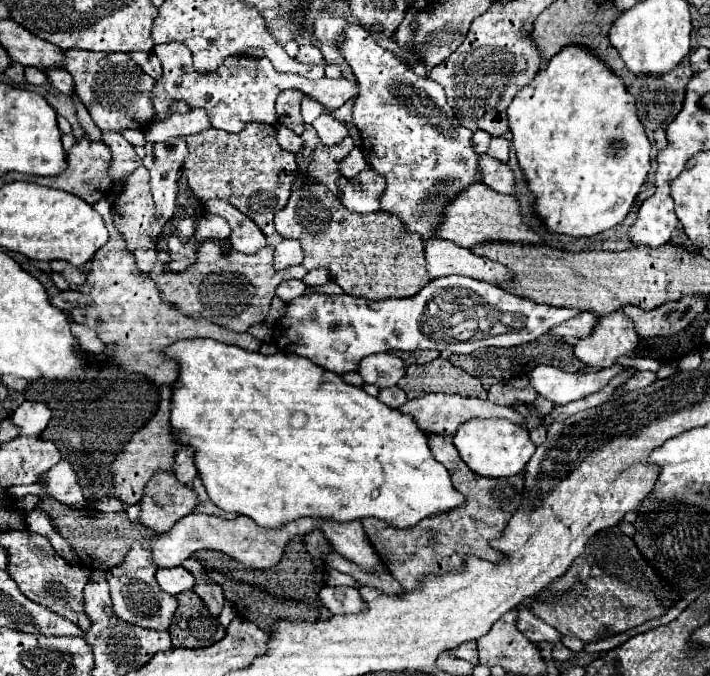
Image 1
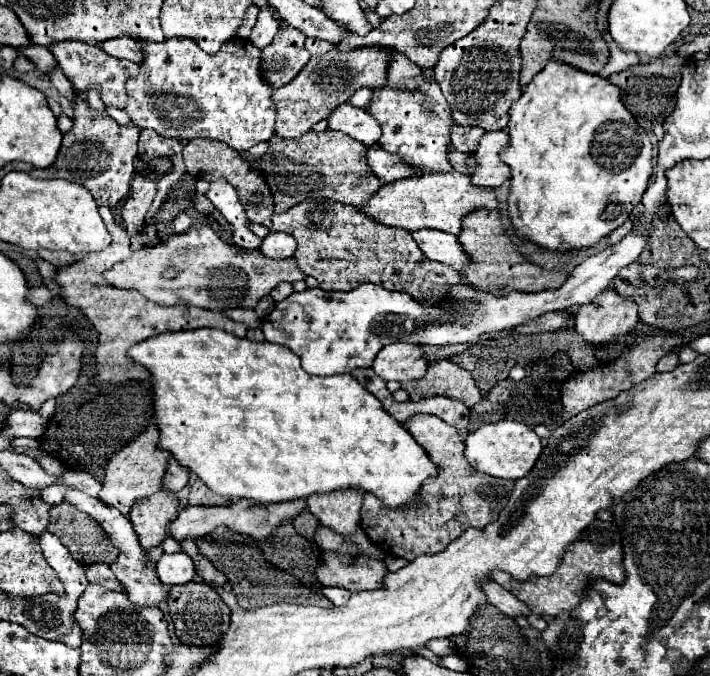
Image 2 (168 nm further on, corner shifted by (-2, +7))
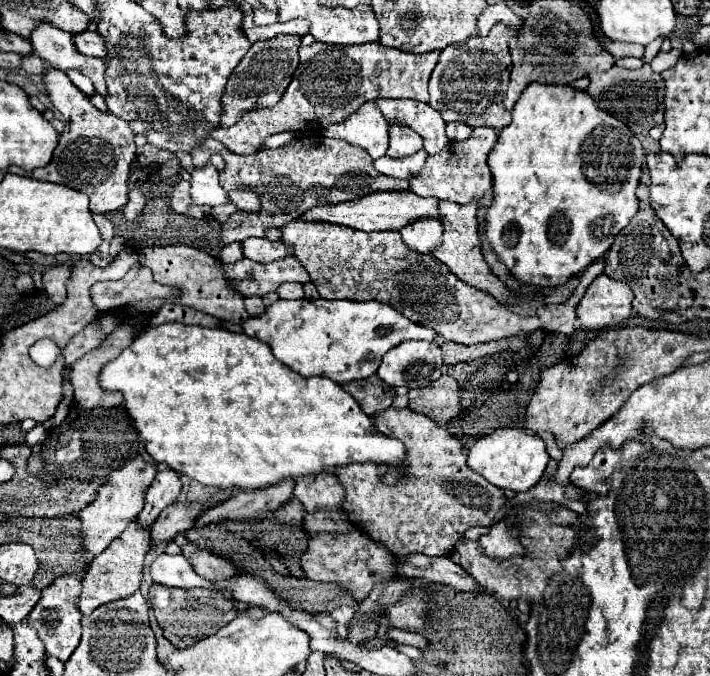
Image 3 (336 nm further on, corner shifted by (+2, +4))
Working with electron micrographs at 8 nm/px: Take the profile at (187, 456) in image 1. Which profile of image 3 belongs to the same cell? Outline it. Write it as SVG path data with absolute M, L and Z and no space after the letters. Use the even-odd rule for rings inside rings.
M172 469L158 471L156 479L152 481L152 485L146 491L146 505L138 515L140 527L150 527L156 521L156 517L178 499L180 487L182 487L182 483L180 483L180 477L176 471L172 471Z

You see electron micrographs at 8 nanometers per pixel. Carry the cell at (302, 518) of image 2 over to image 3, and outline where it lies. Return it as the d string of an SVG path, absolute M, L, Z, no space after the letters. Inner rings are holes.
M292 497L286 505L282 505L278 511L276 511L276 519L278 521L282 521L282 523L288 523L288 525L292 525L292 527L296 527L296 529L302 529L302 523L304 523L304 507L302 507L302 503L296 499L296 497Z

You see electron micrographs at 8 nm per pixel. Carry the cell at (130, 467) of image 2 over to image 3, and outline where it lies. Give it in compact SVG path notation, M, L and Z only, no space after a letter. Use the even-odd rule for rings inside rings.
M136 455L124 467L114 469L108 475L108 481L98 489L96 499L78 513L78 517L82 519L82 535L84 535L84 547L86 547L82 561L88 561L88 559L92 561L96 555L100 555L128 527L128 523L142 511L146 489L154 481L156 473L158 471L154 463L144 461L142 455Z

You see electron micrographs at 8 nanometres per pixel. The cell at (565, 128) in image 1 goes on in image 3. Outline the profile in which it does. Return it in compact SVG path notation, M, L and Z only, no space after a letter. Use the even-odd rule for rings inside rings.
M530 83L520 99L516 101L512 109L512 123L500 131L500 137L494 145L494 149L488 155L488 165L494 177L494 201L486 213L486 235L492 245L492 249L500 255L502 263L512 271L512 275L524 283L532 283L538 287L558 287L566 283L570 277L580 275L594 259L602 257L604 251L610 249L614 237L630 223L630 219L638 211L638 181L642 175L642 165L646 159L646 151L638 137L616 117L608 115L606 111L600 111L596 107L596 101L584 91L584 89L574 89L570 85L544 85L544 83Z

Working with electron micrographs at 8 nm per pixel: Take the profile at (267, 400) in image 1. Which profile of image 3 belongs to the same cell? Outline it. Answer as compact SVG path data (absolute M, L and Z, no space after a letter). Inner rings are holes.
M164 323L158 327L150 327L142 331L130 347L126 347L114 361L110 361L102 373L100 373L100 385L108 391L122 391L124 393L124 405L134 419L134 425L146 443L146 451L152 455L156 463L166 463L176 473L182 473L190 479L200 481L202 485L212 485L218 489L236 487L242 491L256 491L264 487L272 487L278 483L284 483L288 479L298 481L304 477L314 477L322 471L330 471L336 467L344 467L350 463L376 463L386 467L386 473L382 475L382 483L396 485L404 477L406 471L406 447L398 439L384 437L380 431L376 431L372 419L364 415L364 411L358 407L358 403L348 395L338 383L332 383L332 379L324 377L302 377L290 367L284 367L274 355L270 345L260 343L244 333L232 333L228 329L208 329L198 325L184 325L184 323Z

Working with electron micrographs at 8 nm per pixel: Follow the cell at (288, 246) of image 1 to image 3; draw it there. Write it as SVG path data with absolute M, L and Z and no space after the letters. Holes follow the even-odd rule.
M258 237L242 241L242 249L244 249L244 257L252 261L276 261L276 259L284 259L290 253L290 249L282 241L270 241Z

